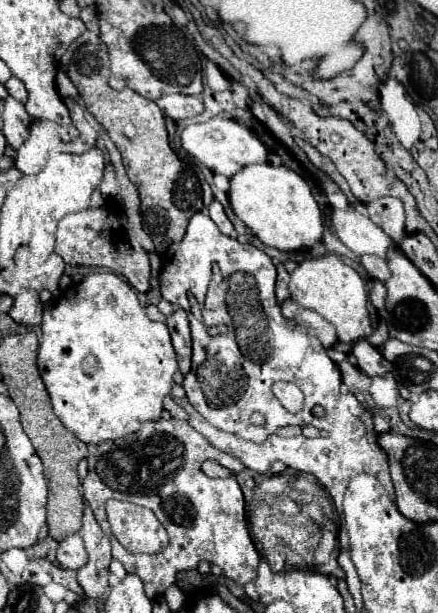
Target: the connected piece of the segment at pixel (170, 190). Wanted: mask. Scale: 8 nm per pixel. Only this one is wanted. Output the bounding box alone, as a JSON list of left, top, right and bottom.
[65,44,203,252]

